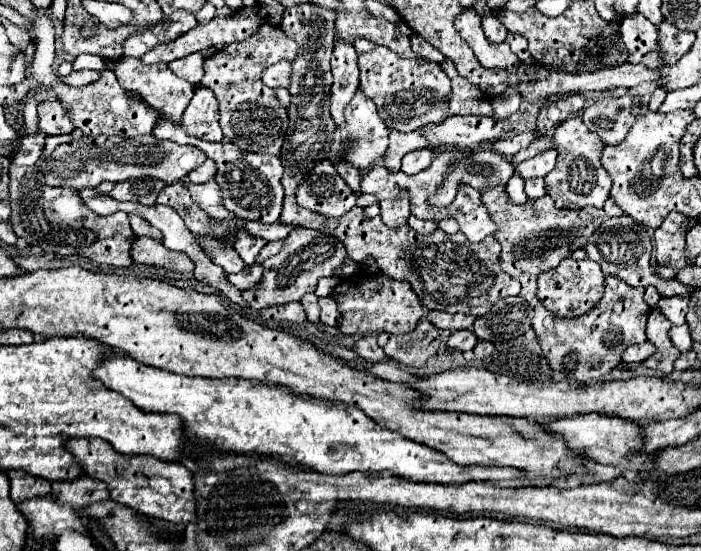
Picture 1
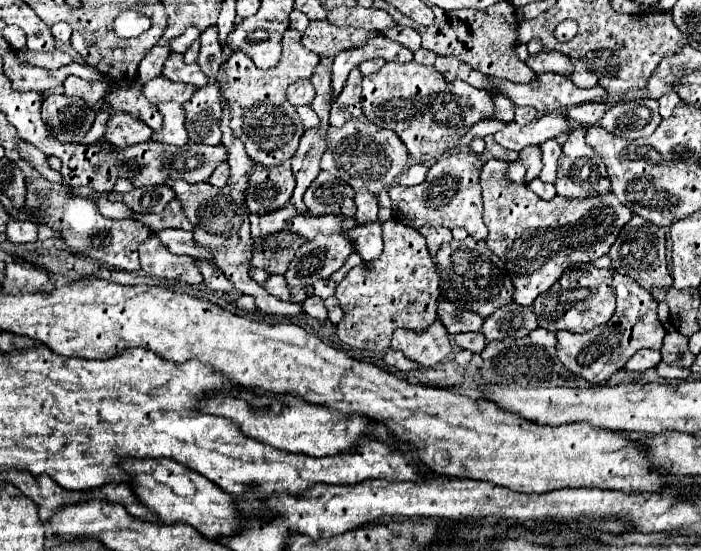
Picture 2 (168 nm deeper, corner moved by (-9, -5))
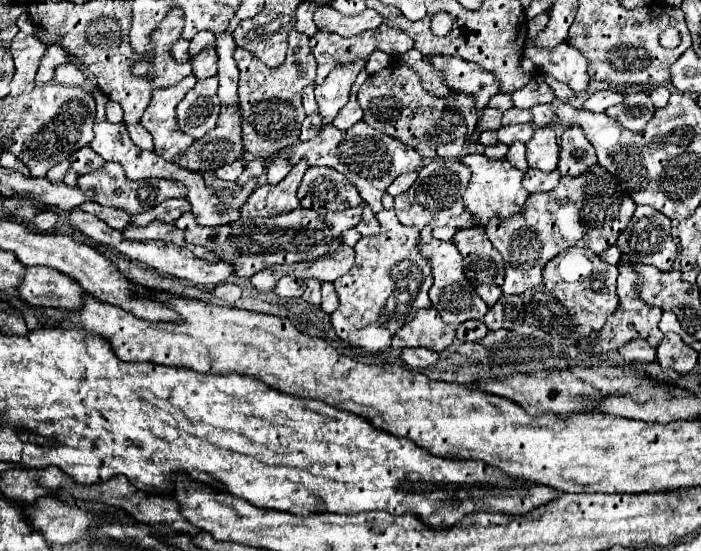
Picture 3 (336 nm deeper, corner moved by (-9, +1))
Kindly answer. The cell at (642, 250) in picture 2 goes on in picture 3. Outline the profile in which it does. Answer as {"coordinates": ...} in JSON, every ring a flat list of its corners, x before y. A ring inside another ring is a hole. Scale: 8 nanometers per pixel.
{"coordinates":[[637,206,631,222,627,224,627,228,617,238,617,248,627,258,631,258,631,262,651,264,659,270,671,270,675,256,677,256,677,246,671,238,671,220,651,206]]}

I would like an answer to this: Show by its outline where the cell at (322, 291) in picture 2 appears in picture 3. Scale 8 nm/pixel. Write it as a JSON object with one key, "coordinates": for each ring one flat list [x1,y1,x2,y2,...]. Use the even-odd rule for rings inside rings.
{"coordinates":[[283,276,275,286,275,294,285,296,285,298,297,298,303,292,305,292,305,282,301,278,293,278,293,276]]}

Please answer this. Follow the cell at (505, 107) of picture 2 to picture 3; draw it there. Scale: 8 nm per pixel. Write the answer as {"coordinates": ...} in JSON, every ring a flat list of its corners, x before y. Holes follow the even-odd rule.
{"coordinates":[[535,70,529,84,511,93,511,98,515,108,530,109,535,104,551,104,555,100,555,92,551,90,551,86,547,86,545,74,541,70,539,72]]}

